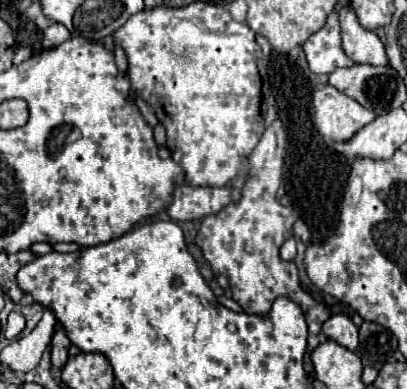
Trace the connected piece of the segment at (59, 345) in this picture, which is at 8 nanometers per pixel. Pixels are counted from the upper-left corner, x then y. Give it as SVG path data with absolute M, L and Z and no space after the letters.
M59 325L53 333L53 339L51 339L51 363L53 363L53 367L61 369L65 365L69 345L71 345L71 341L67 339L67 331Z

